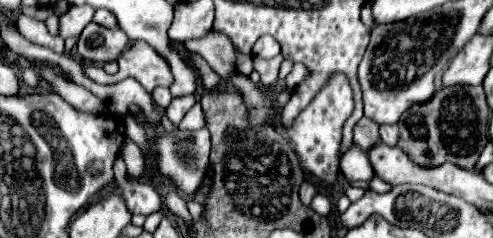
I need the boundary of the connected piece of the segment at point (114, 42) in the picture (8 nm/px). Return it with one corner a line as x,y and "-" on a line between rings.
90,22
78,40
78,54
84,60
106,64
116,60
128,46
128,36
120,28
104,28

